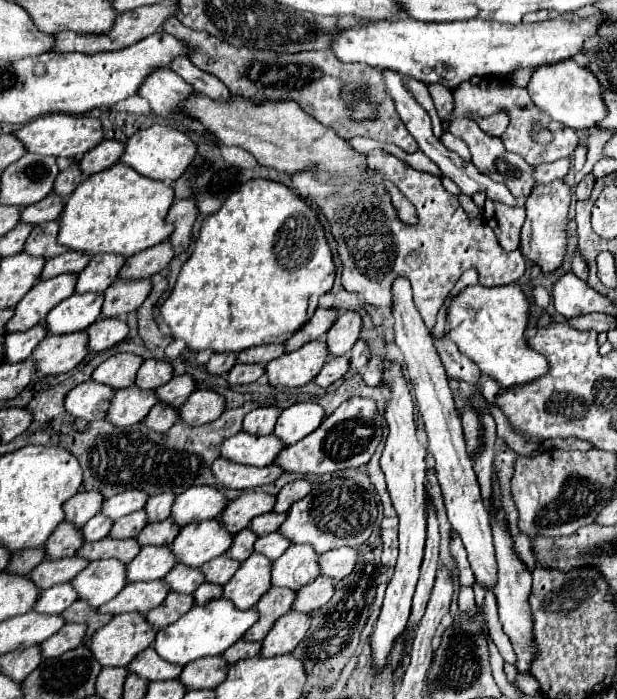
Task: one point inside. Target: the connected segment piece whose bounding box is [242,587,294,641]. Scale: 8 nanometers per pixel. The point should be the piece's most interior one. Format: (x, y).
(276, 602)

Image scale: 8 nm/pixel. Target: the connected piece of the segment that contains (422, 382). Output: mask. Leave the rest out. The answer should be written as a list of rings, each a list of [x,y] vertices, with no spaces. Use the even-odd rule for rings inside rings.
[[[398,277],[398,281],[394,281],[394,285],[392,285],[392,295],[394,295],[392,315],[394,315],[396,345],[402,351],[408,381],[412,383],[414,399],[416,399],[418,411],[420,411],[422,421],[424,421],[424,429],[428,435],[428,453],[436,461],[434,469],[436,469],[438,483],[442,487],[442,497],[444,497],[450,525],[454,531],[458,531],[458,535],[468,551],[468,561],[470,561],[470,567],[474,571],[476,581],[480,585],[492,587],[496,583],[496,559],[494,559],[494,545],[492,545],[492,529],[490,529],[486,505],[480,497],[476,473],[472,469],[474,459],[468,455],[462,423],[460,423],[460,417],[458,417],[456,407],[454,407],[452,391],[448,387],[448,375],[442,369],[442,361],[436,353],[430,331],[426,329],[420,313],[414,309],[410,281],[406,281],[406,277]]]

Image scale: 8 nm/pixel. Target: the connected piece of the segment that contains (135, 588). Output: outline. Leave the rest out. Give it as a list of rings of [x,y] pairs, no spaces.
[[[146,581],[146,583],[128,583],[112,601],[98,607],[98,613],[148,613],[150,609],[158,607],[164,597],[168,595],[166,583],[160,581]]]

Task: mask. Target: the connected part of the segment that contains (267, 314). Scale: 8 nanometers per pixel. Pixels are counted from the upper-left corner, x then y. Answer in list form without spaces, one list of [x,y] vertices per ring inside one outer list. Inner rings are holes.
[[[252,179],[252,181],[244,183],[236,193],[232,193],[214,215],[210,215],[202,221],[200,235],[194,243],[194,251],[188,257],[188,261],[182,265],[172,293],[162,303],[160,317],[170,327],[172,337],[184,339],[186,347],[192,351],[210,349],[214,353],[240,353],[240,351],[256,347],[256,345],[284,343],[288,337],[292,337],[292,333],[296,333],[308,321],[310,303],[316,303],[320,295],[324,295],[332,289],[334,275],[336,275],[336,267],[334,267],[332,253],[330,253],[330,247],[326,243],[326,237],[324,237],[324,229],[318,223],[318,213],[310,205],[306,205],[296,193],[292,193],[288,187],[284,187],[282,183],[274,183],[274,181],[266,181],[266,179]]]

